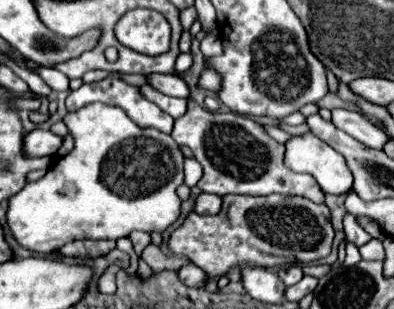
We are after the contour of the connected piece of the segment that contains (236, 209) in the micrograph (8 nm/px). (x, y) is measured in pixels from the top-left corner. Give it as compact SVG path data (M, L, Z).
M226 195L220 215L190 213L182 227L170 237L170 249L188 257L208 277L226 275L230 267L240 263L260 263L262 267L280 267L288 261L314 261L330 255L332 223L326 205L316 205L304 197L286 195Z

